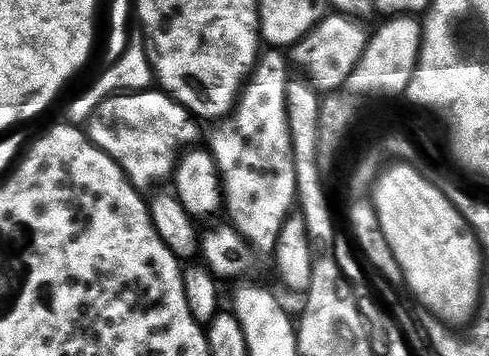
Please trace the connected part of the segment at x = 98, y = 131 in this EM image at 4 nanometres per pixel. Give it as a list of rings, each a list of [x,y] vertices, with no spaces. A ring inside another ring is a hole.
[[[148,89],[112,95],[104,101],[91,115],[89,138],[124,171],[136,191],[147,193],[150,187],[155,187],[166,179],[168,182],[174,176],[184,154],[190,152],[198,144],[195,142],[199,139],[199,126],[201,126],[200,120],[187,108],[182,107],[176,99],[172,99],[162,90]]]

